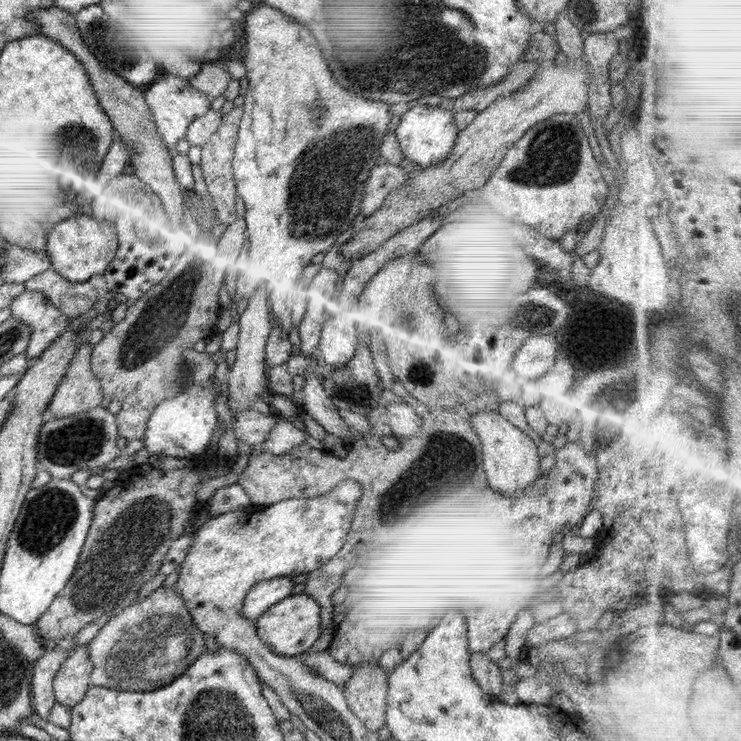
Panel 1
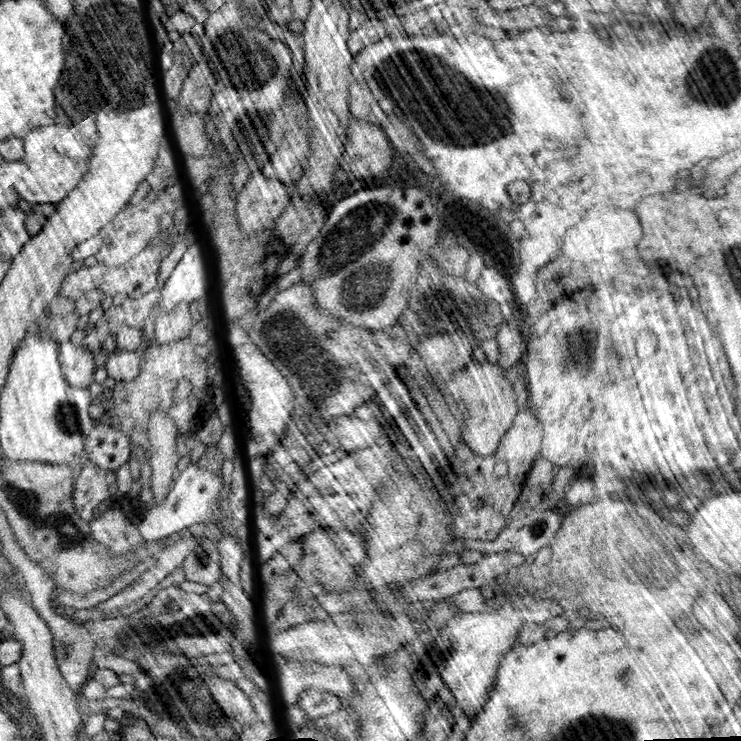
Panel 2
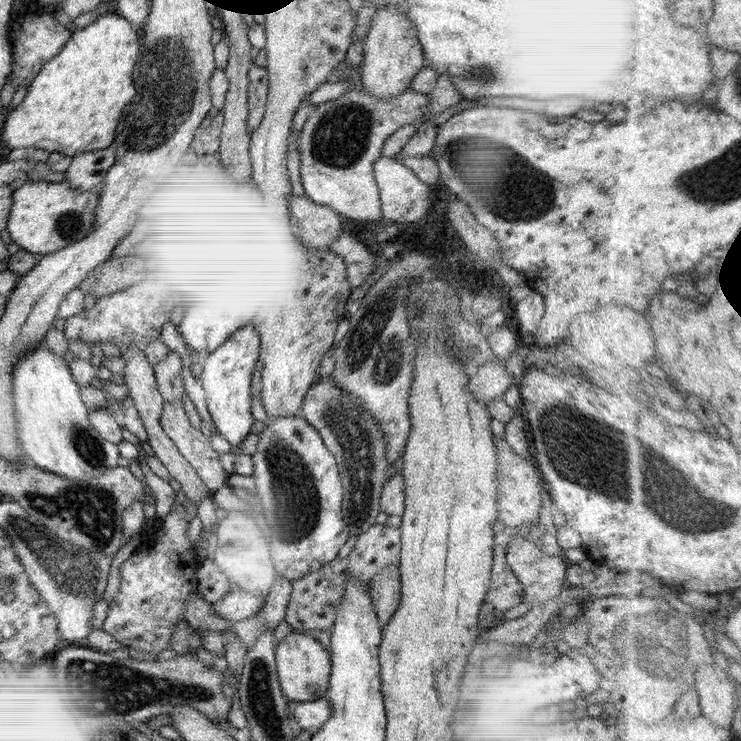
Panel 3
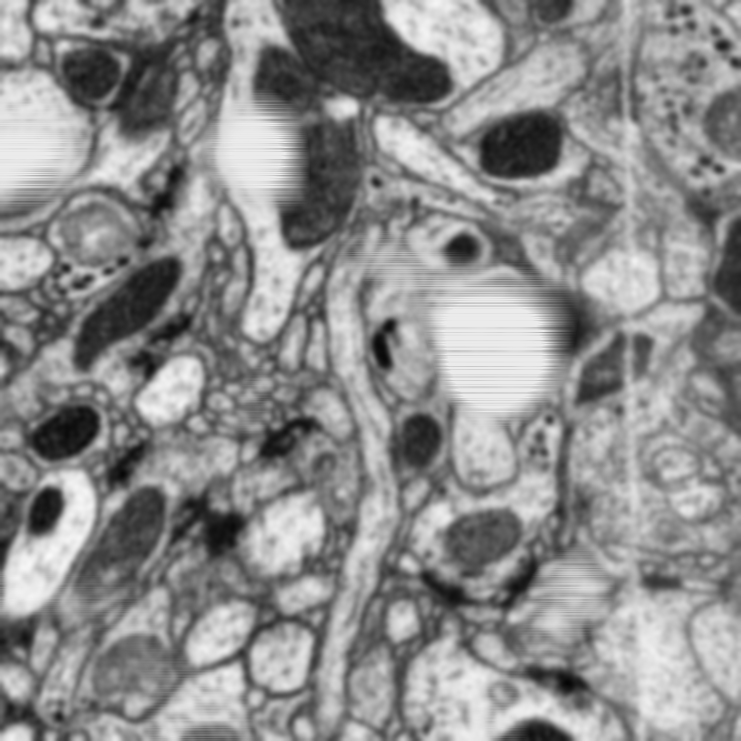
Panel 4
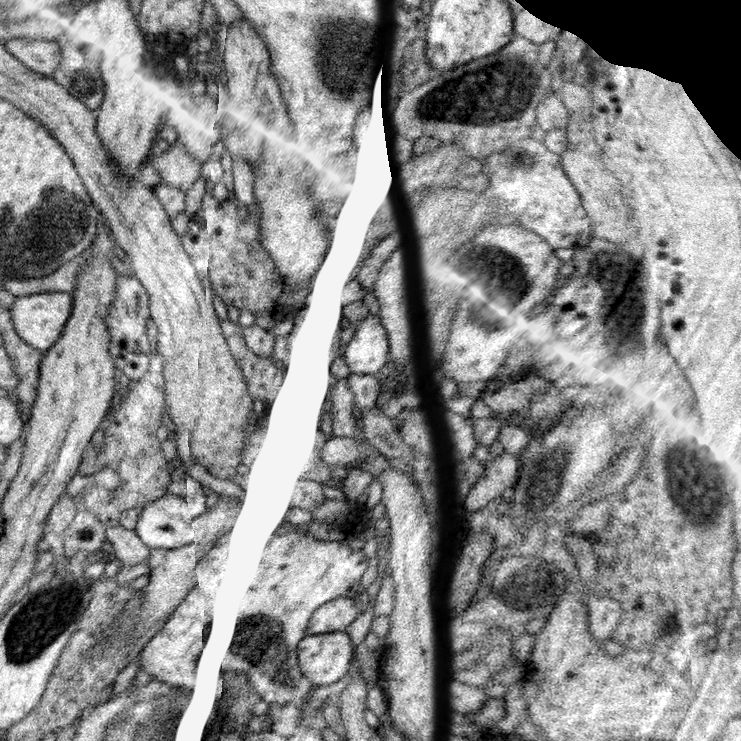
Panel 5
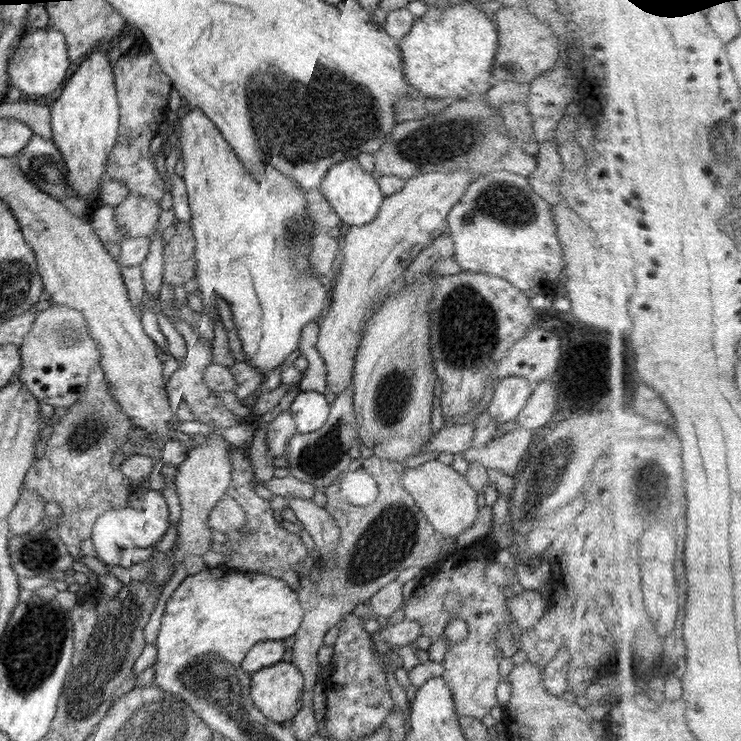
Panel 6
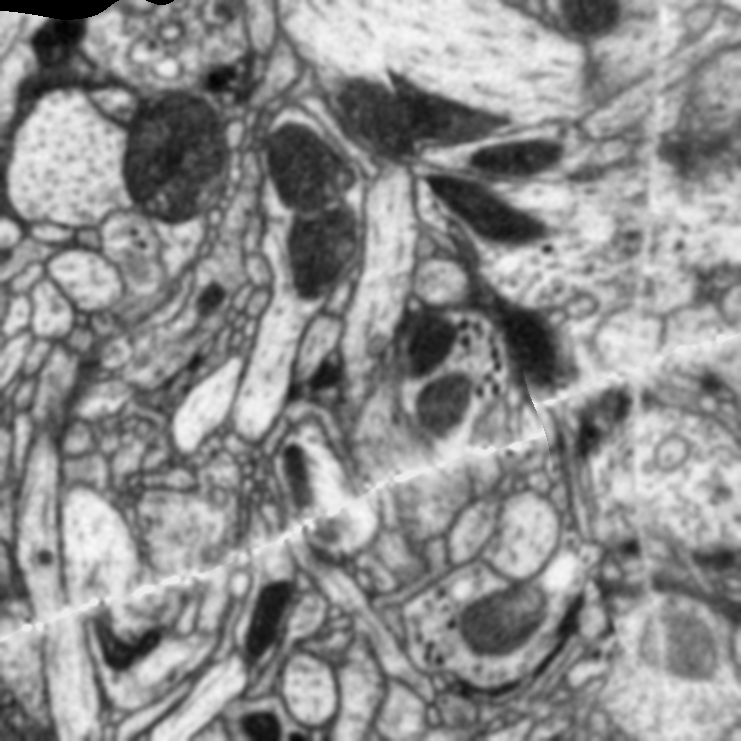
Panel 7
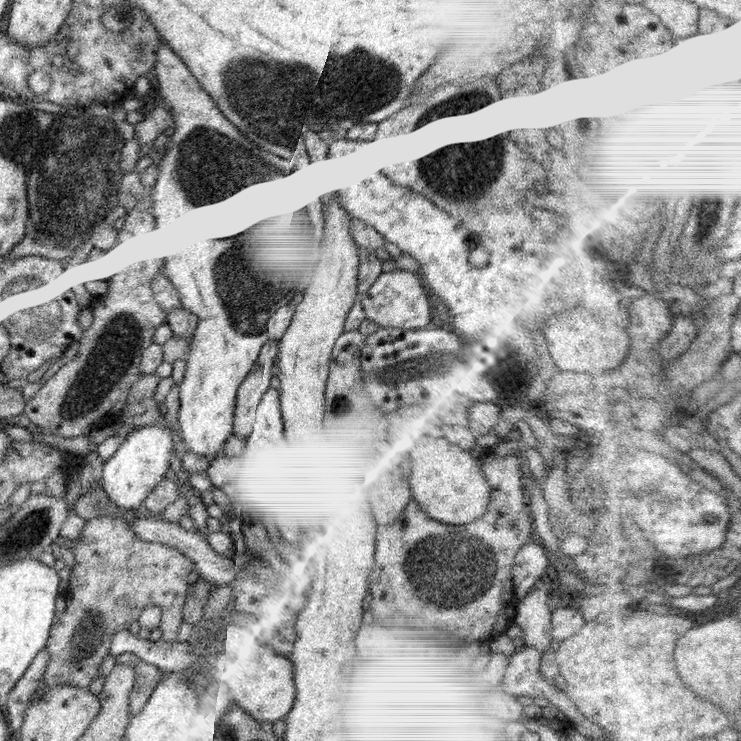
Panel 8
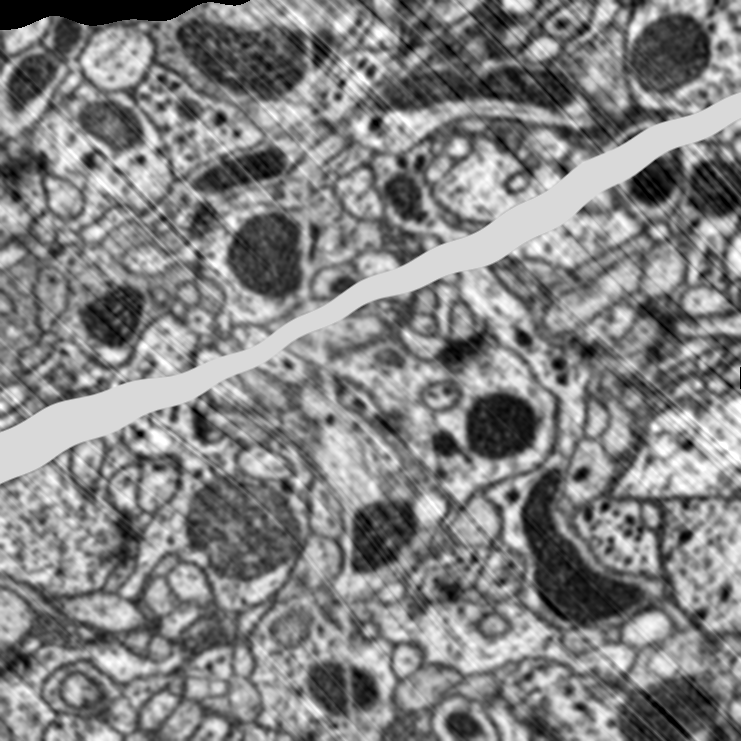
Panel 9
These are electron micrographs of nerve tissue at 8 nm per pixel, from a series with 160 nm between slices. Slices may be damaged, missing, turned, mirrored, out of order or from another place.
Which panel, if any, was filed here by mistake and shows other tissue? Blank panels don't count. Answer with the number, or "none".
9

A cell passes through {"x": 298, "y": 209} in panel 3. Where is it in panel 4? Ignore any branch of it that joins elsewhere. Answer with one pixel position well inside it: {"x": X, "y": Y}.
{"x": 293, "y": 340}

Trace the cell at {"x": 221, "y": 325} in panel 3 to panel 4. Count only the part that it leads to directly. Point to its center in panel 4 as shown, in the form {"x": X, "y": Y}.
{"x": 172, "y": 395}

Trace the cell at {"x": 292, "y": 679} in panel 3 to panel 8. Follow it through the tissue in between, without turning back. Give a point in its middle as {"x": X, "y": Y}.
{"x": 263, "y": 681}

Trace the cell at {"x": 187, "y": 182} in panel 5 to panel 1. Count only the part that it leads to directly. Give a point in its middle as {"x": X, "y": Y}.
{"x": 213, "y": 80}

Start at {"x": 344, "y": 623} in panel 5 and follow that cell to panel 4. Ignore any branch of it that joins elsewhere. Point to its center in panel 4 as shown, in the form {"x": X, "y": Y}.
{"x": 223, "y": 630}

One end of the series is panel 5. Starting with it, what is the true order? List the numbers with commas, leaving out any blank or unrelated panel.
5, 6, 1, 4, 8, 7, 2, 3

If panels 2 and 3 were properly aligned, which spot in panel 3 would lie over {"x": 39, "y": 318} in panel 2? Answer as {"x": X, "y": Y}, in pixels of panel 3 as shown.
{"x": 40, "y": 369}

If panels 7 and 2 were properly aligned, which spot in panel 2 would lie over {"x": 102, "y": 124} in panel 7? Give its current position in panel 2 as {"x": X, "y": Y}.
{"x": 32, "y": 41}

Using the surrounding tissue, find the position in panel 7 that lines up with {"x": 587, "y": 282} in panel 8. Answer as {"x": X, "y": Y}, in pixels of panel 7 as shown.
{"x": 644, "y": 265}

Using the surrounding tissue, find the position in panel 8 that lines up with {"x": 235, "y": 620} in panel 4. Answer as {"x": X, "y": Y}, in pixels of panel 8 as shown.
{"x": 198, "y": 693}

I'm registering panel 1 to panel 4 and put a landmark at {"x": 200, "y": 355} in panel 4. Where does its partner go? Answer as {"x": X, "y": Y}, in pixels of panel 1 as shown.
{"x": 227, "y": 364}

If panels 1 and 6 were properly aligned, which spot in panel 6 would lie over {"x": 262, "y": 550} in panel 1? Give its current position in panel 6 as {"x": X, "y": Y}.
{"x": 237, "y": 621}

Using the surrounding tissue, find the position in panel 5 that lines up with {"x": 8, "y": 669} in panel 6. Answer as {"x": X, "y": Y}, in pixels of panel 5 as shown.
{"x": 16, "y": 630}

